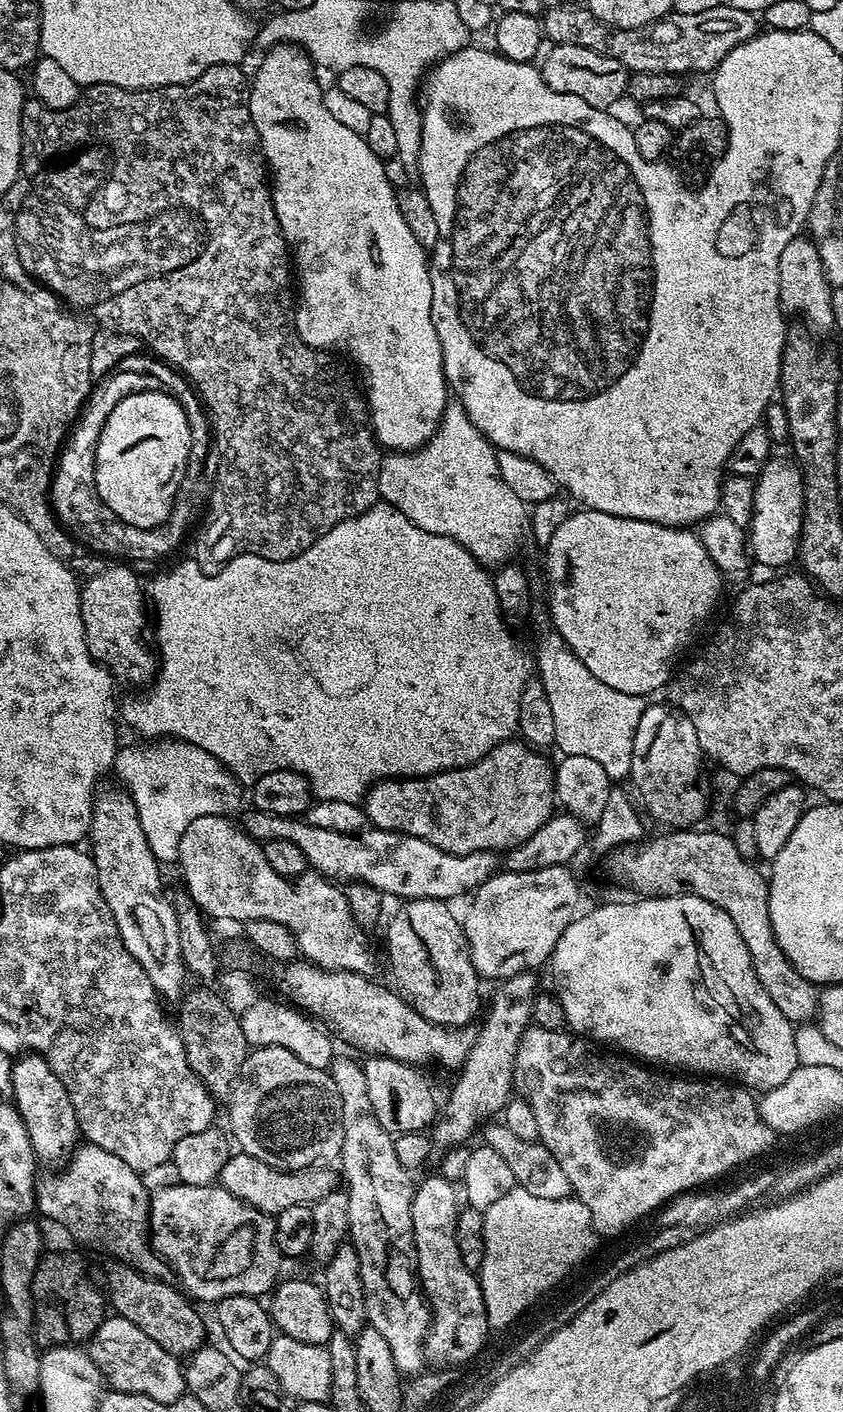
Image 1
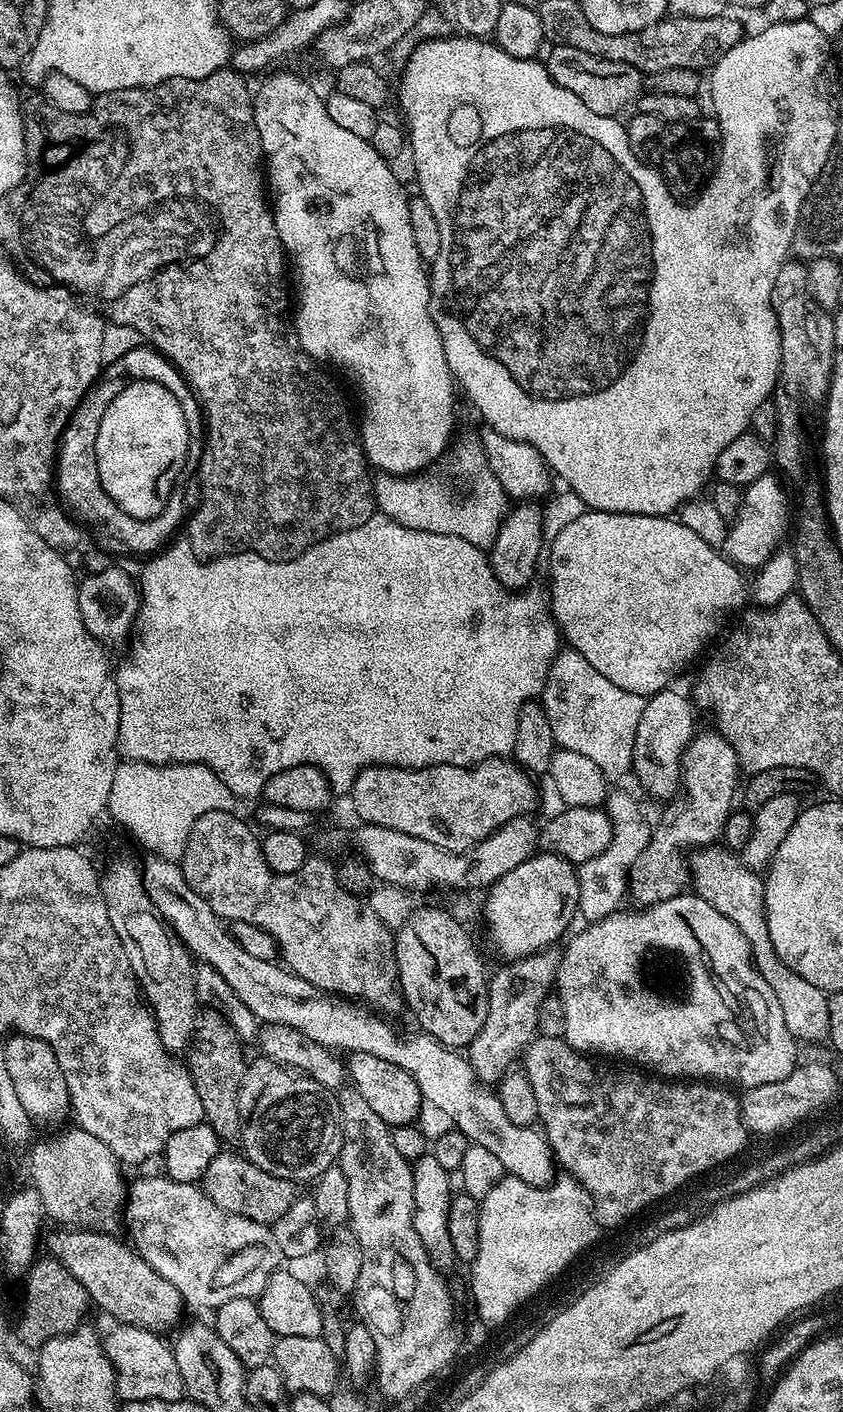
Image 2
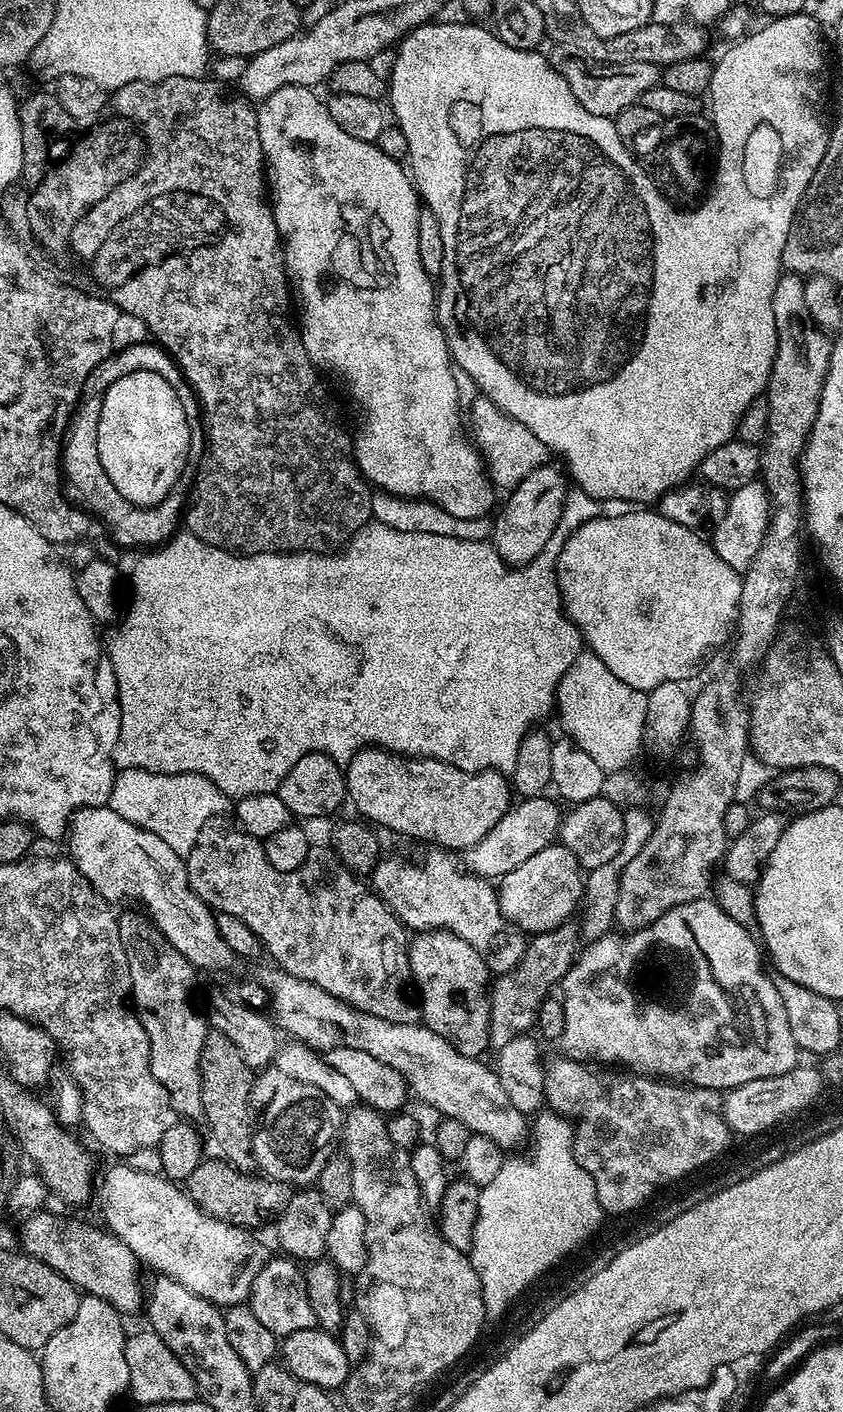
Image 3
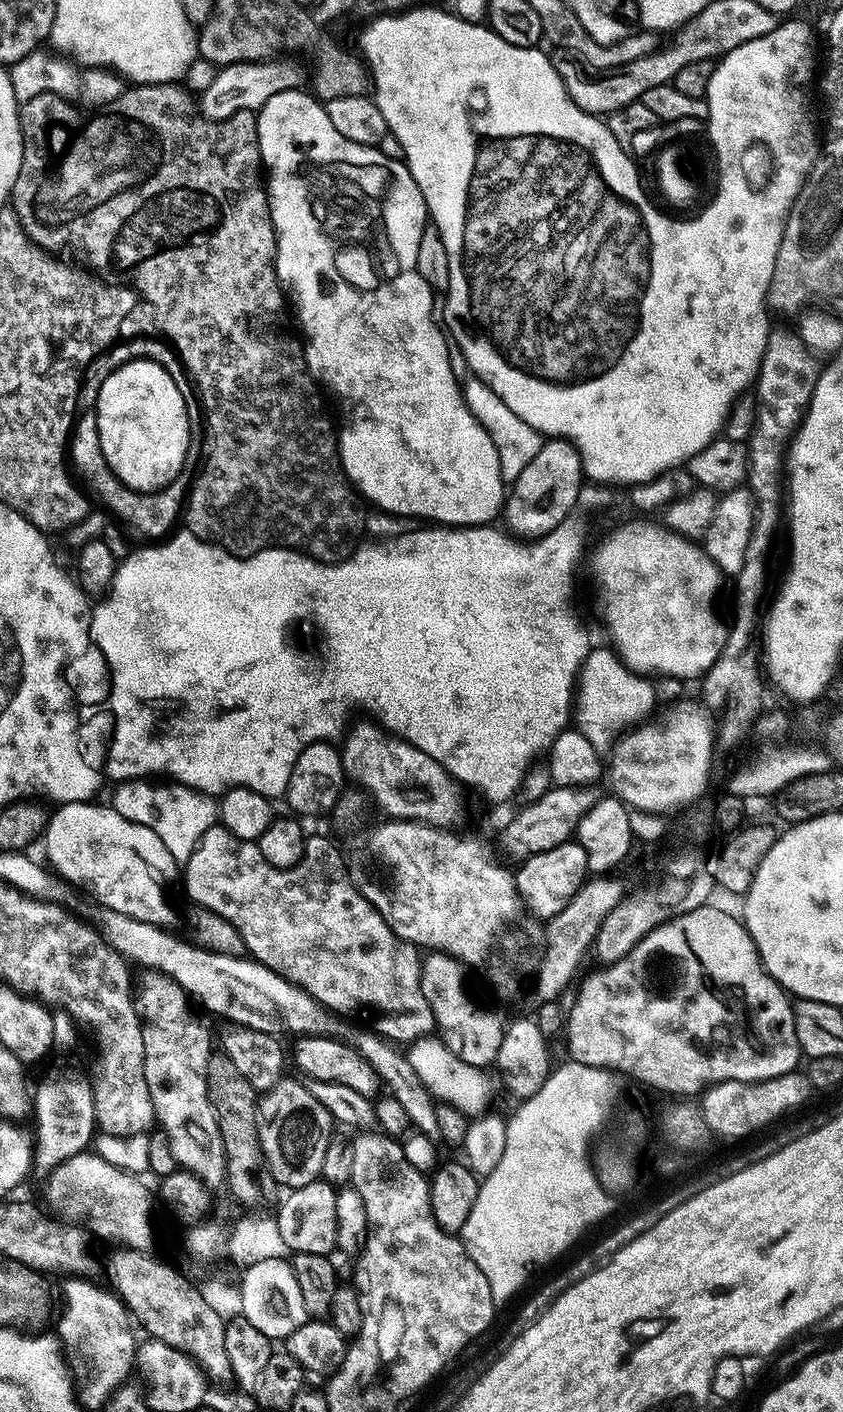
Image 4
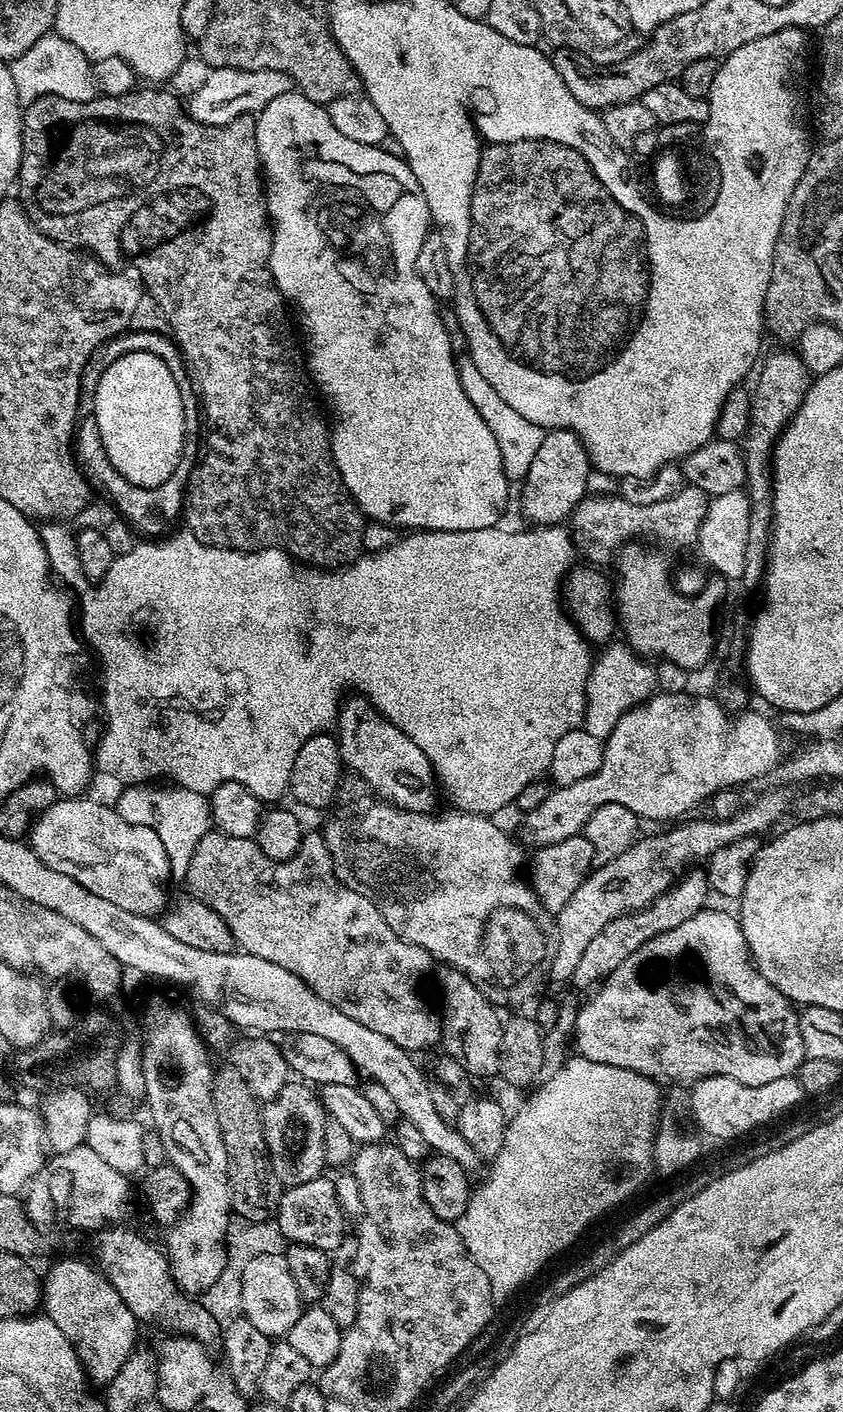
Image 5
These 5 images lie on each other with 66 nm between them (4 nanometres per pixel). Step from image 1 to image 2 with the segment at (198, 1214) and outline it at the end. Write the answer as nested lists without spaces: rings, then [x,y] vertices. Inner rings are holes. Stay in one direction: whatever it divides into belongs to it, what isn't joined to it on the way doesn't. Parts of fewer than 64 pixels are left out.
[[[168,1175],[146,1178],[140,1176],[127,1185],[126,1232],[129,1232],[131,1243],[142,1259],[178,1294],[182,1294],[185,1305],[192,1308],[215,1310],[222,1302],[230,1298],[259,1298],[266,1282],[281,1267],[282,1257],[278,1242],[274,1242],[271,1227],[238,1214],[230,1214],[218,1207],[203,1187],[196,1184],[174,1182]]]

